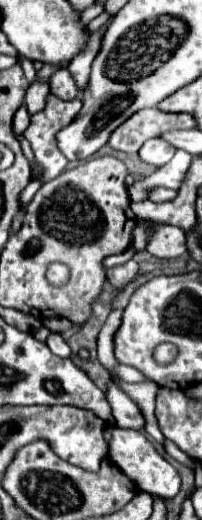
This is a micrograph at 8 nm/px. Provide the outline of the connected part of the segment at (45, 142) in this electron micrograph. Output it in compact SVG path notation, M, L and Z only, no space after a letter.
M50 94L46 108L32 116L30 126L24 132L24 138L30 142L30 148L34 152L34 162L42 168L42 172L32 178L48 182L50 178L56 178L60 172L64 172L68 160L56 146L56 132L68 126L80 108L82 102L78 98L60 100L54 94Z

